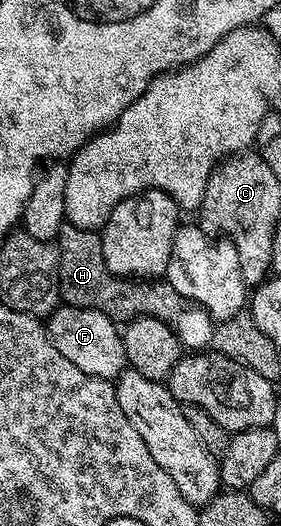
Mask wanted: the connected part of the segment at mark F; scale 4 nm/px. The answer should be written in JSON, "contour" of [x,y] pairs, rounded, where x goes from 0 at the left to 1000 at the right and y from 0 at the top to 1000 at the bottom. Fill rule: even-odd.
{"contour":[[[221,576],[192,589],[189,599],[171,603],[167,629],[196,665],[210,665],[210,673],[224,673],[238,688],[281,696],[295,711],[413,724],[416,717],[448,705],[445,667],[423,624],[381,597]]]}

